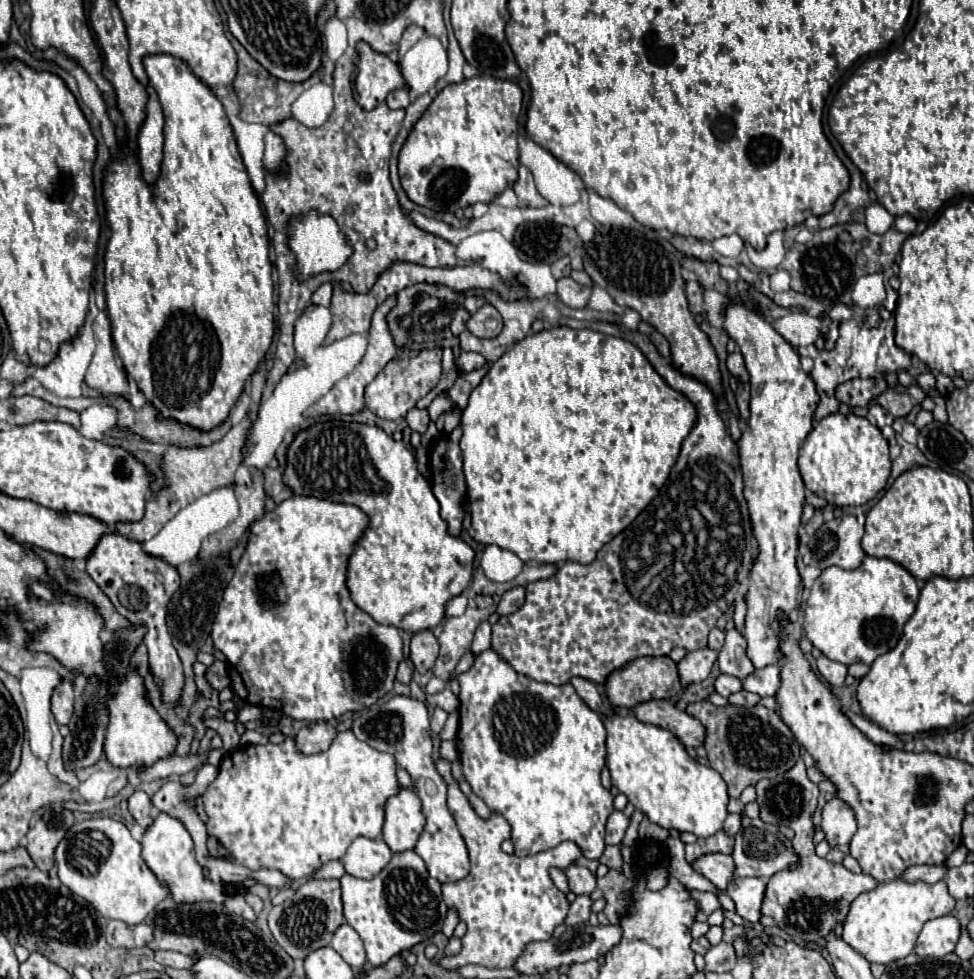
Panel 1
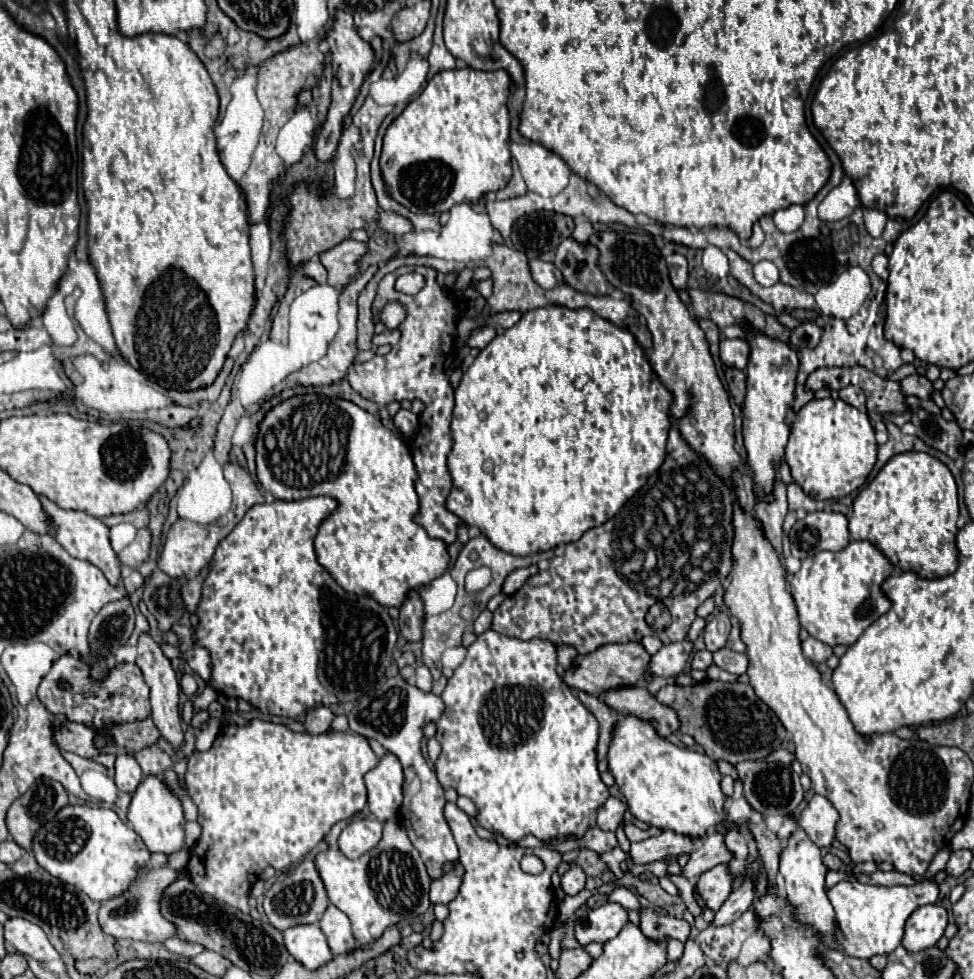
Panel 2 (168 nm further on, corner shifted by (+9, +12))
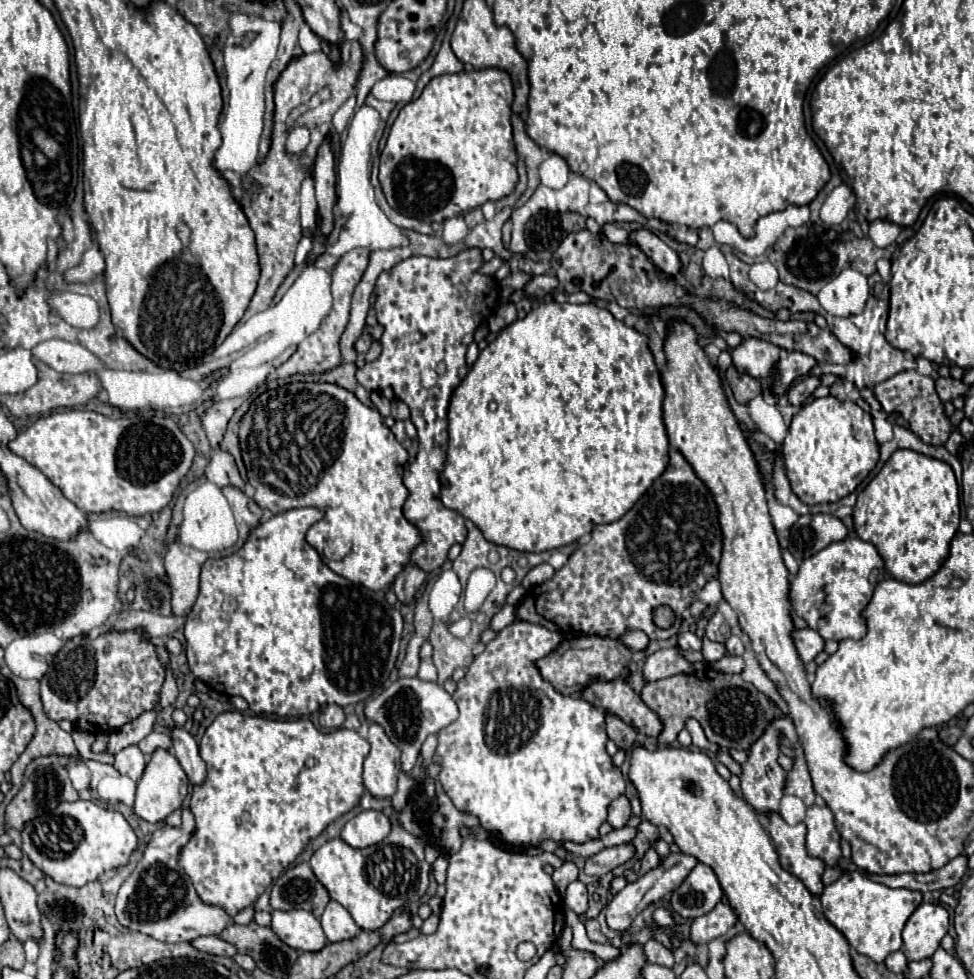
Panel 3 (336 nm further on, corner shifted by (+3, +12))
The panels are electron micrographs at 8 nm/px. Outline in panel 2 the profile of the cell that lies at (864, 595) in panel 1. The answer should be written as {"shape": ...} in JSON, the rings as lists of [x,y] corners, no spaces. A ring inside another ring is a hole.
{"shape":[[[850,542],[840,552],[818,552],[814,556],[808,556],[802,560],[802,568],[794,574],[790,582],[790,594],[794,596],[794,602],[798,606],[800,624],[808,630],[810,636],[818,638],[820,642],[828,646],[854,644],[860,634],[880,618],[880,614],[886,614],[890,608],[890,600],[882,594],[880,586],[882,582],[892,574],[892,564],[884,558],[884,554],[870,542]]]}

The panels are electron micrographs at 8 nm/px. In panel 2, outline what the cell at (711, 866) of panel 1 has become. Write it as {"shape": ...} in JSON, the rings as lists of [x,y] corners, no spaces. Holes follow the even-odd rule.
{"shape":[[[664,830],[648,840],[631,843],[628,854],[634,864],[650,864],[656,860],[666,862],[666,858],[678,856],[680,852],[690,854],[690,846],[692,846],[692,838]]]}

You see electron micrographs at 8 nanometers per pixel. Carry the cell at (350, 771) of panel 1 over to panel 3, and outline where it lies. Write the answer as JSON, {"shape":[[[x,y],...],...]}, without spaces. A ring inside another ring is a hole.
{"shape":[[[240,712],[220,714],[206,728],[202,742],[200,742],[200,756],[208,766],[208,776],[202,784],[196,784],[192,790],[190,808],[192,808],[194,818],[196,818],[196,830],[190,836],[188,844],[182,848],[182,856],[180,856],[180,864],[186,870],[186,874],[192,878],[192,884],[198,892],[198,898],[208,906],[220,906],[228,916],[236,916],[244,908],[252,906],[254,900],[264,892],[264,888],[272,880],[276,880],[304,852],[304,848],[308,846],[310,840],[320,836],[320,832],[324,832],[334,820],[338,820],[340,816],[348,814],[350,810],[354,810],[358,806],[358,802],[366,790],[362,784],[362,764],[364,764],[368,752],[370,752],[368,740],[364,740],[354,730],[338,728],[334,732],[320,732],[314,728],[314,724],[310,720],[270,720],[270,718],[262,718],[262,716],[246,716]]]}

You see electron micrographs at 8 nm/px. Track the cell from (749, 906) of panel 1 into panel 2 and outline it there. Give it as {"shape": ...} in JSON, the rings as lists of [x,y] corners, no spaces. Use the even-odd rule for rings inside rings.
{"shape":[[[718,864],[718,866],[714,866],[708,872],[698,876],[694,890],[704,900],[706,908],[716,912],[722,906],[722,902],[730,896],[732,882],[734,882],[734,876],[730,874],[728,866]]]}

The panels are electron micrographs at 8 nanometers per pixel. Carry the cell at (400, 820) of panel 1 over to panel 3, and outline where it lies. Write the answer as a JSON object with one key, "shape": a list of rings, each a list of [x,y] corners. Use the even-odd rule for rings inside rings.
{"shape":[[[370,724],[368,742],[372,748],[364,760],[364,786],[374,798],[392,798],[398,792],[402,752],[388,740],[378,724]]]}

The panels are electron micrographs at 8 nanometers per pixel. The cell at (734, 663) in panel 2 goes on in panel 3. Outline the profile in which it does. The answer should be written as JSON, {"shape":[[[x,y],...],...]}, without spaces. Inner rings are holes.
{"shape":[[[704,638],[704,648],[702,648],[702,654],[704,654],[704,658],[706,658],[708,662],[716,662],[716,660],[720,660],[720,658],[728,656],[728,652],[726,652],[726,646],[724,646],[724,644],[710,642],[710,640],[706,640],[706,638]]]}

